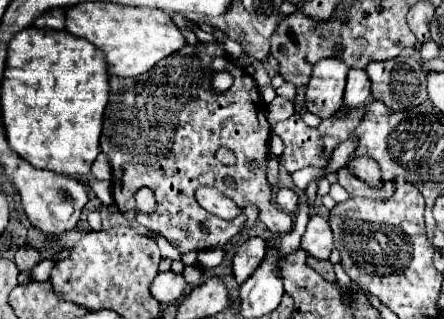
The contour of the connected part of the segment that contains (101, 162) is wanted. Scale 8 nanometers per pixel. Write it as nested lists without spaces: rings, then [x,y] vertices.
[[[100,153],[100,155],[96,157],[96,161],[92,163],[92,177],[96,177],[96,179],[104,179],[104,181],[112,179],[112,167],[110,167],[106,155]]]

